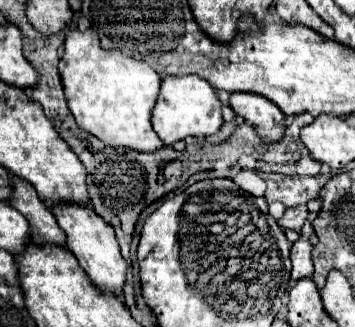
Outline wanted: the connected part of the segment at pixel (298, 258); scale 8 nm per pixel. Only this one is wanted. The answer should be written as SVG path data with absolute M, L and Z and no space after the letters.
M306 222L304 224L304 230L302 230L302 236L298 242L292 244L292 250L290 250L290 260L292 260L292 280L302 280L302 278L310 278L312 272L314 272L314 266L312 266L312 258L310 258L310 252L312 252L312 244L308 242L310 234L312 234L312 224Z

